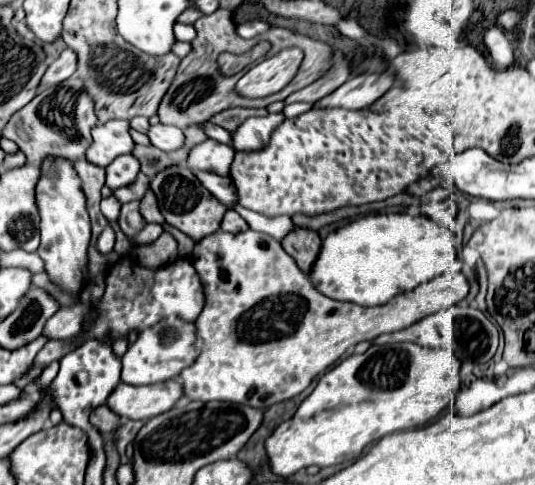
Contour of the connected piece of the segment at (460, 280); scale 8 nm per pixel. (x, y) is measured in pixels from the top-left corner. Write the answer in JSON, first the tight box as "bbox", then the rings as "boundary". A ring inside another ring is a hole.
{"bbox":[179,230,469,410],"boundary":[[[219,230],[199,240],[193,250],[193,266],[201,276],[207,304],[195,322],[195,348],[199,354],[195,362],[179,374],[183,394],[189,400],[219,400],[247,404],[261,410],[301,394],[311,384],[311,380],[317,374],[325,372],[335,360],[339,360],[347,348],[363,340],[373,340],[385,332],[403,330],[427,314],[459,304],[469,292],[467,278],[461,272],[449,272],[417,286],[415,290],[403,292],[391,302],[375,308],[331,300],[311,286],[307,274],[303,274],[303,270],[295,266],[293,258],[283,250],[281,242],[277,242],[269,234],[255,230],[239,234]]]}

